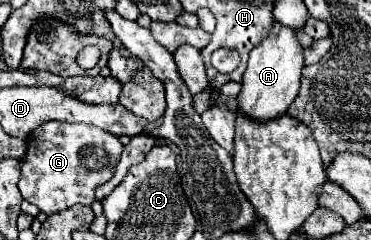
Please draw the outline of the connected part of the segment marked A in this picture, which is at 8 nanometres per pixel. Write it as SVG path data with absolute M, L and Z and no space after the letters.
M273 21L269 35L249 53L249 65L241 83L241 93L237 97L241 111L247 117L253 117L257 121L269 121L273 117L279 117L297 97L301 69L305 67L305 63L303 63L303 47L297 41L295 33L297 31Z

